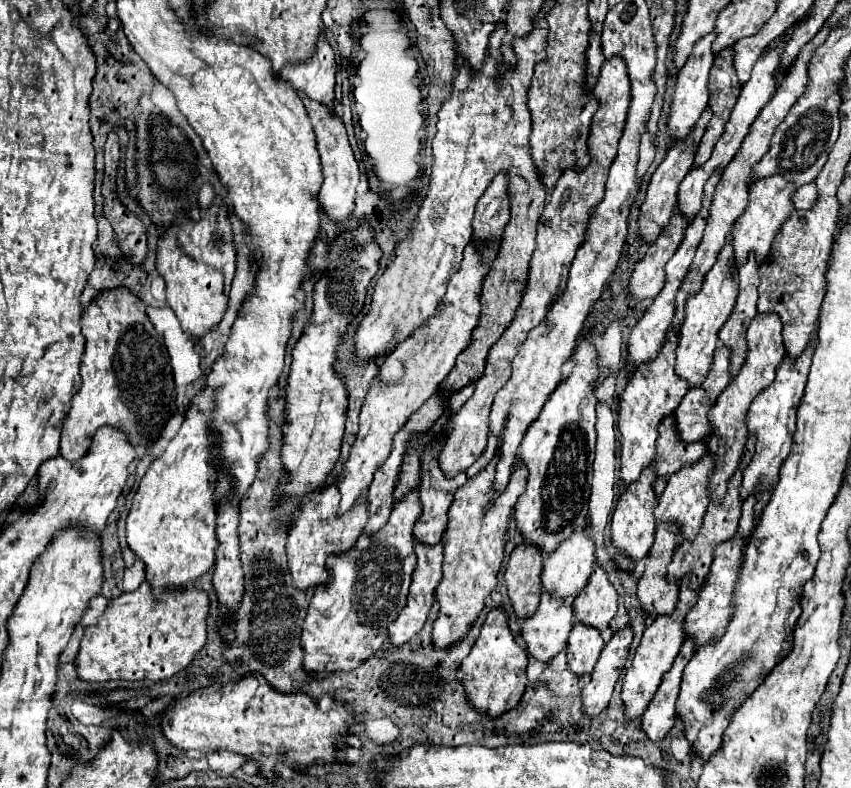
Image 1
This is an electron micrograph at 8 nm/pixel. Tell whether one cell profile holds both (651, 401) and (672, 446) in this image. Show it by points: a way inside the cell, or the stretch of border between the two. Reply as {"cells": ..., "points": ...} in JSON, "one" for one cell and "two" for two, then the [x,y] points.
{"cells":"two","points":[[653,463],[656,456],[658,425],[661,423],[661,420],[667,414],[674,413]]}

